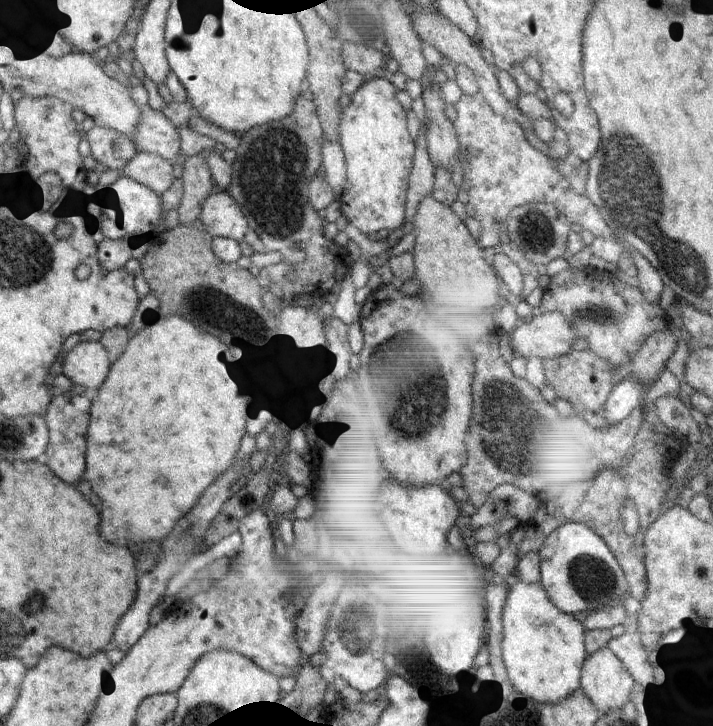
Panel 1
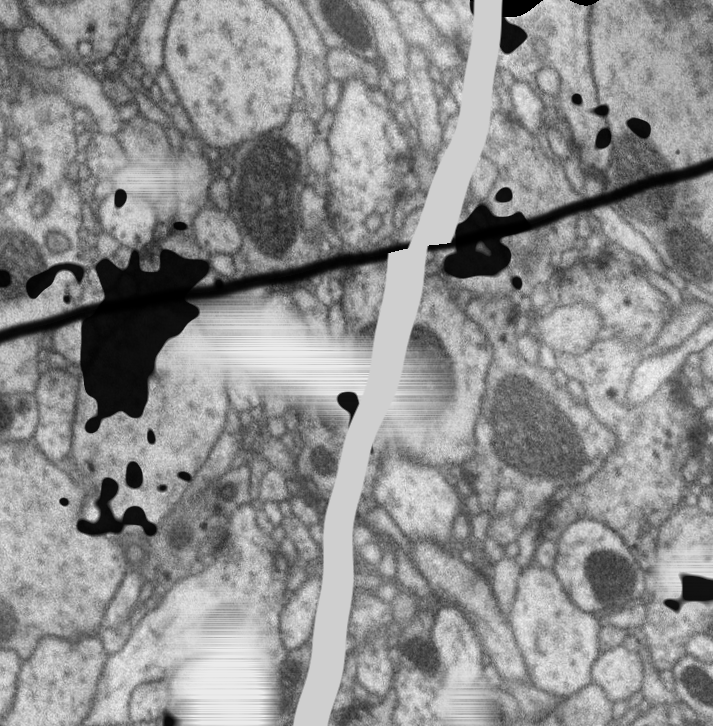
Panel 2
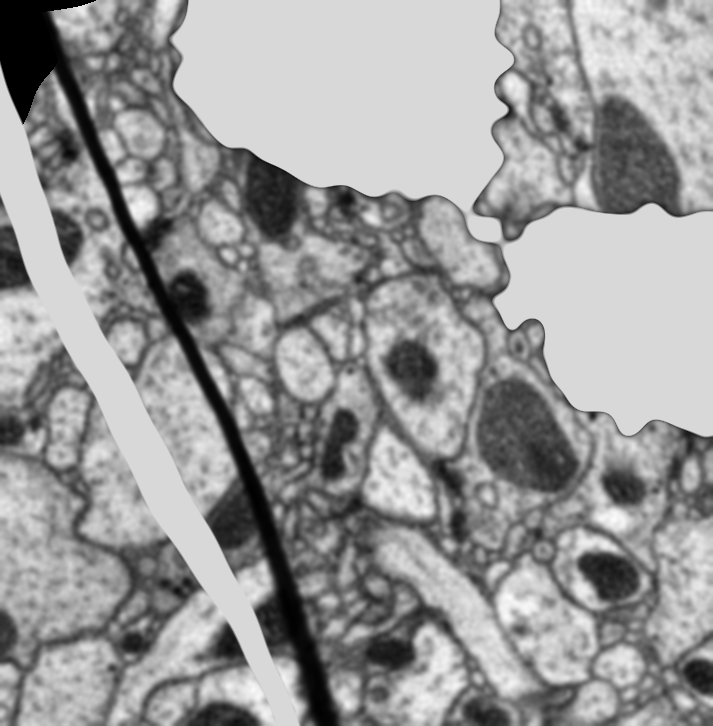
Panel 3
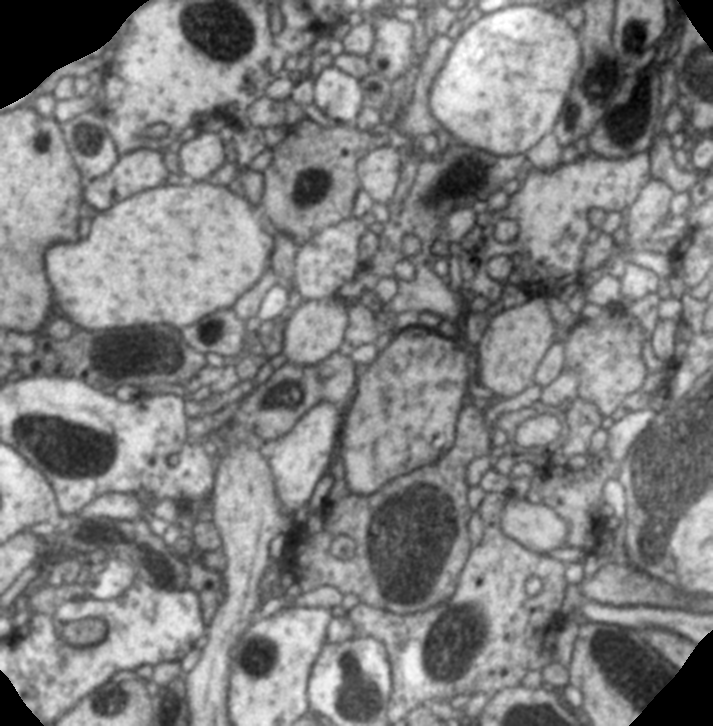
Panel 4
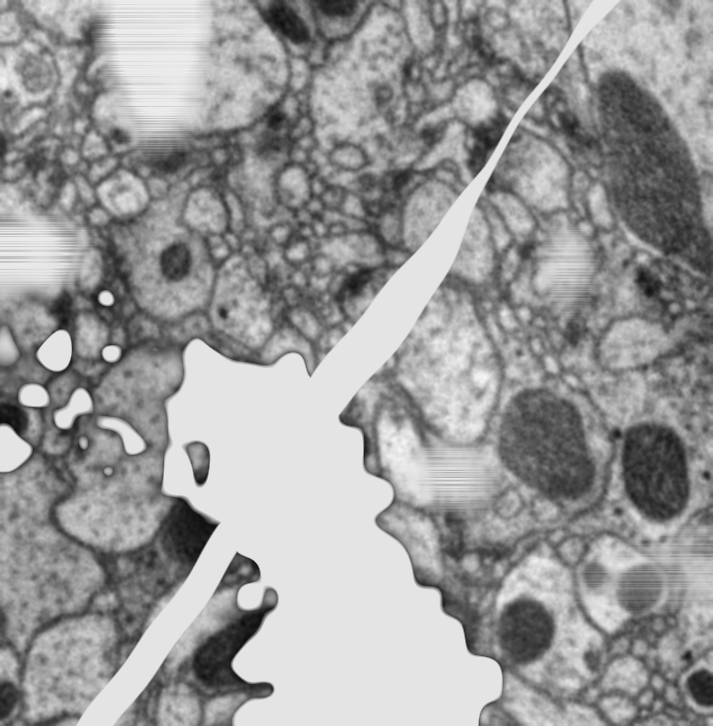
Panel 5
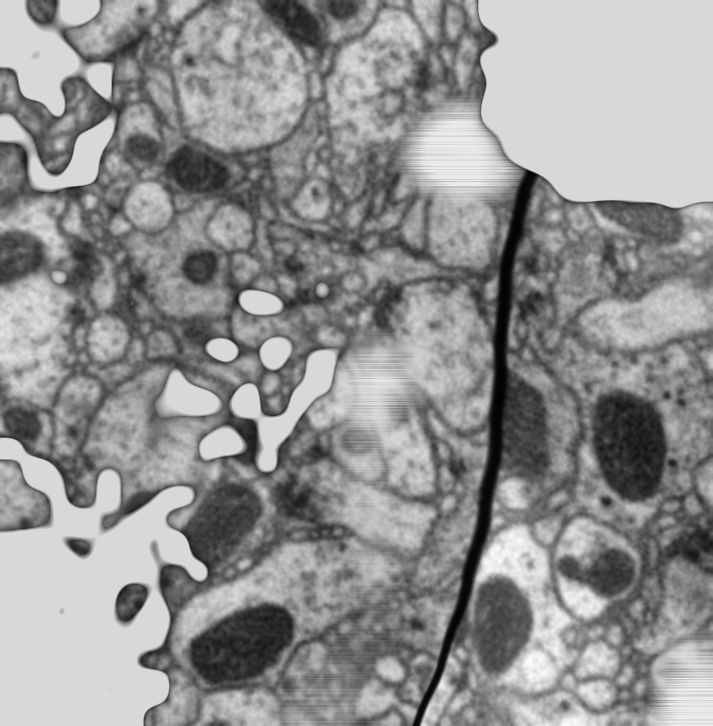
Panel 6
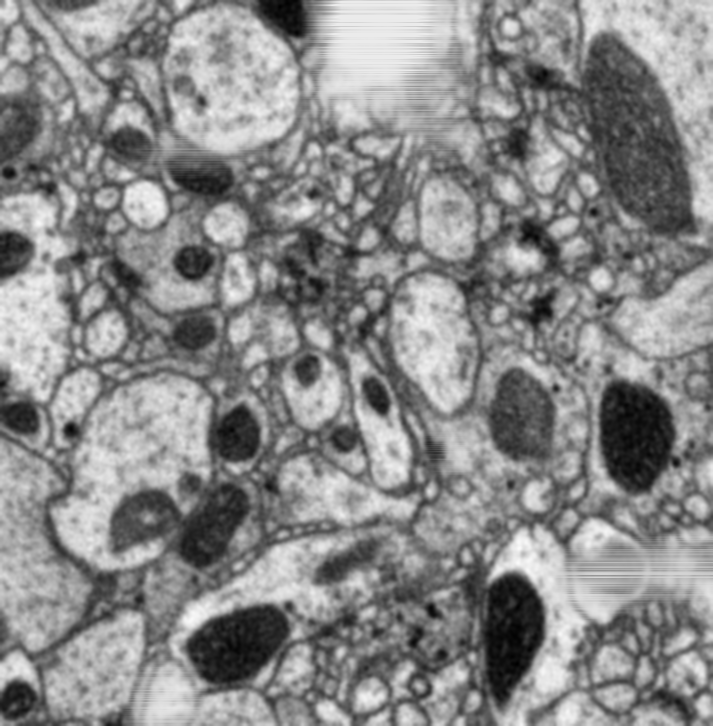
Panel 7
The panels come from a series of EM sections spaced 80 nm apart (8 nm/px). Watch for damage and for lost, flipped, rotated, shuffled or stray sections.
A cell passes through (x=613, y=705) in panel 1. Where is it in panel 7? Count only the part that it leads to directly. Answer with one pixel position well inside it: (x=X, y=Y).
(x=611, y=663)

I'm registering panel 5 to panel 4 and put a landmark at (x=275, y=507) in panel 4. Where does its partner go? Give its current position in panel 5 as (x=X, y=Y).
(x=425, y=525)

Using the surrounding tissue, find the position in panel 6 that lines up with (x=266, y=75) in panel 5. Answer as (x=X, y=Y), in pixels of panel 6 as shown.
(x=289, y=89)

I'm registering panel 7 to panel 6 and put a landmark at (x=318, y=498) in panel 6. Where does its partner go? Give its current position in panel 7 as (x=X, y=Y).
(x=305, y=494)

